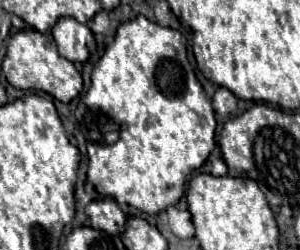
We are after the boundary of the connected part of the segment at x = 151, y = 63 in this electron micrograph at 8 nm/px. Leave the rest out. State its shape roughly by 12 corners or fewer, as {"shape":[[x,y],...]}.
{"shape":[[119,26],[75,118],[87,180],[159,214],[215,148],[181,32]]}

